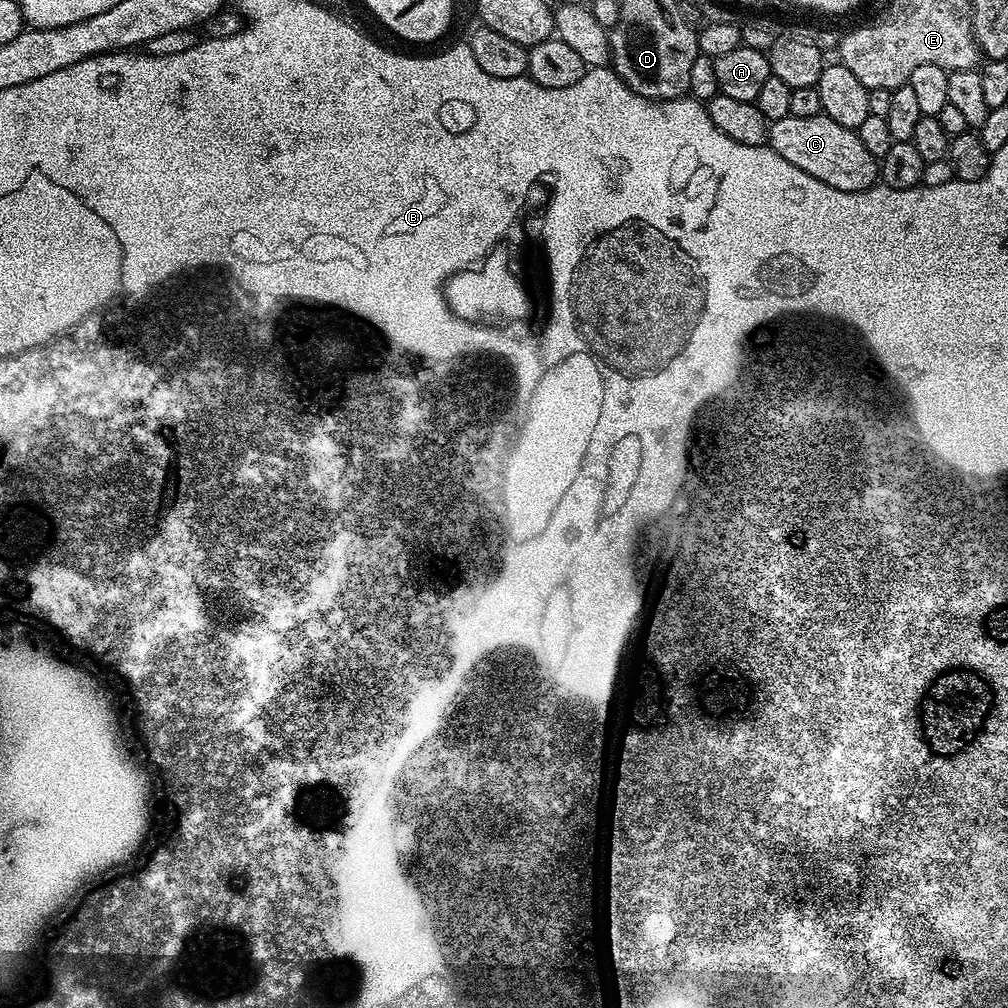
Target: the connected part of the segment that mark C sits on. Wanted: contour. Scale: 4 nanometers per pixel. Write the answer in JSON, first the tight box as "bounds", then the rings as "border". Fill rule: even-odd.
{"bounds":[767,114,880,192],"border":[[[823,114],[808,118],[790,115],[771,121],[767,147],[772,148],[774,154],[786,158],[786,162],[798,166],[798,170],[806,170],[810,178],[818,178],[818,182],[834,186],[834,190],[861,192],[873,187],[880,175],[877,157],[872,156],[866,146],[862,146],[859,135],[851,128],[838,126],[838,122]]]}

